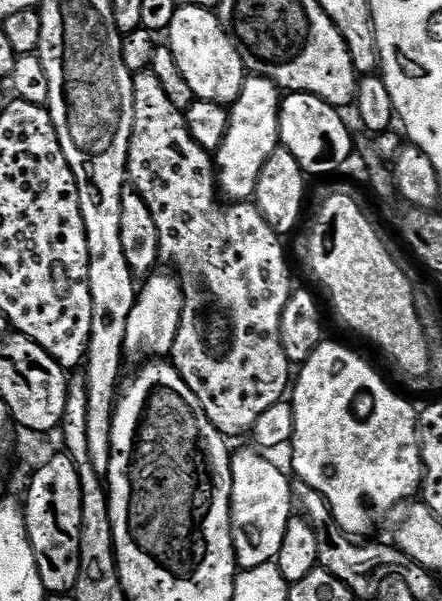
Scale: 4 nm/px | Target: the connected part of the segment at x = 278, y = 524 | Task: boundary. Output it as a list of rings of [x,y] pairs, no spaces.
[[[254,448],[251,449],[243,449],[240,453],[235,451],[231,454],[231,474],[233,475],[231,534],[235,548],[235,563],[240,570],[270,565],[278,558],[281,543],[285,543],[287,525],[293,516],[293,510],[291,510],[292,478],[290,476],[287,478],[267,458],[270,456]]]

